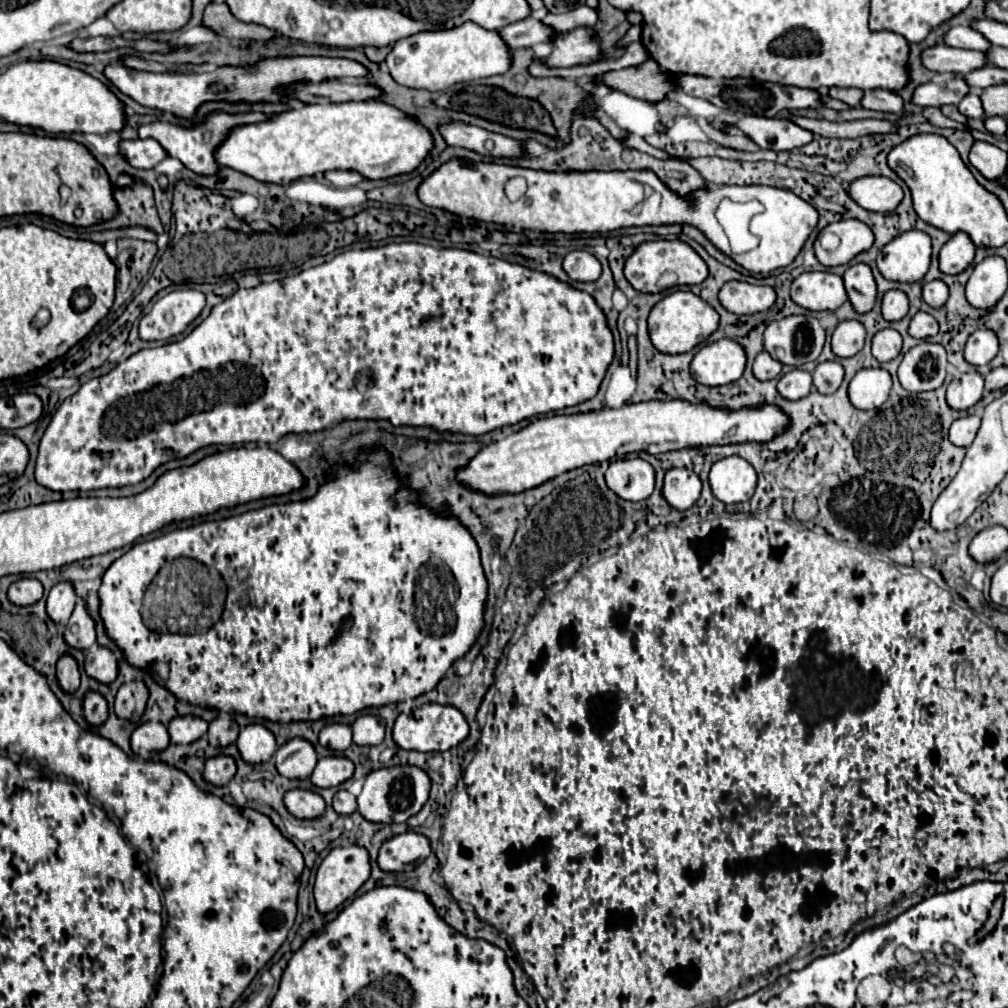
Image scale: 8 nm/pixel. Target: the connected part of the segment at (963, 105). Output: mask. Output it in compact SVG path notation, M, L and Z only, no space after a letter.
M968 92L968 96L964 96L964 100L958 104L960 114L964 114L966 118L982 118L984 110L982 110L982 102L980 96L974 92Z

